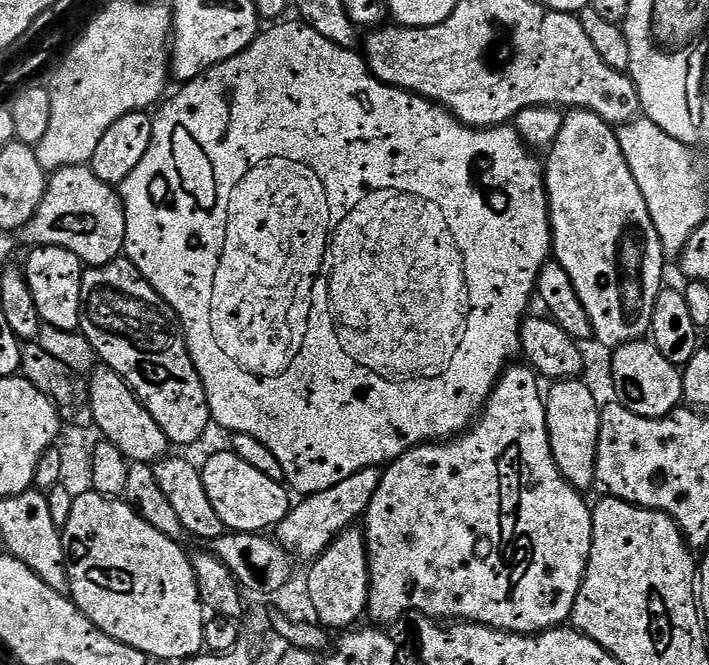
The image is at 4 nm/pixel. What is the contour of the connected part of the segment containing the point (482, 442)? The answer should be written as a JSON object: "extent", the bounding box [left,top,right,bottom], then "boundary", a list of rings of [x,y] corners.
{"extent":[362,366,592,636],"boundary":[[[509,366],[509,367],[507,367],[507,368],[505,368],[505,369],[504,369],[504,374],[503,374],[503,376],[501,376],[501,377],[500,377],[500,380],[499,380],[499,382],[497,382],[497,384],[496,384],[496,389],[495,389],[495,390],[494,390],[494,391],[493,391],[493,392],[492,392],[492,393],[490,393],[490,395],[488,395],[488,400],[487,400],[487,401],[486,401],[486,403],[484,403],[484,410],[483,410],[483,412],[481,412],[481,413],[480,413],[480,415],[479,415],[479,417],[478,417],[478,419],[477,419],[477,420],[476,420],[476,421],[475,421],[475,423],[473,423],[473,424],[472,424],[472,425],[471,425],[471,427],[469,427],[469,428],[468,428],[468,429],[467,429],[467,430],[465,430],[465,431],[463,431],[463,432],[461,432],[461,433],[460,433],[460,435],[459,435],[459,436],[457,436],[457,437],[455,437],[455,438],[449,438],[449,439],[447,439],[447,440],[445,440],[445,441],[443,441],[443,442],[429,442],[429,443],[427,443],[427,444],[422,444],[422,445],[420,445],[420,447],[418,447],[418,448],[412,448],[412,449],[411,449],[411,450],[409,450],[409,451],[408,451],[408,452],[407,452],[407,453],[406,453],[406,454],[402,454],[402,455],[401,455],[401,456],[399,456],[399,457],[398,457],[398,458],[397,458],[397,459],[396,459],[396,460],[394,460],[394,461],[391,461],[391,463],[389,463],[389,464],[388,464],[388,465],[387,465],[387,467],[385,467],[385,468],[384,468],[384,469],[383,469],[383,472],[382,472],[382,475],[381,475],[381,478],[380,478],[380,485],[379,485],[379,486],[378,486],[378,490],[374,490],[374,498],[373,498],[373,499],[372,499],[372,501],[371,501],[371,502],[370,502],[370,506],[369,506],[369,507],[368,507],[368,511],[367,511],[367,512],[365,512],[365,513],[364,513],[364,515],[363,515],[363,517],[362,517],[362,531],[363,531],[363,534],[364,534],[364,540],[365,540],[365,542],[366,542],[366,543],[367,543],[367,544],[368,544],[368,569],[369,569],[369,570],[370,570],[370,590],[369,590],[369,591],[368,591],[368,610],[367,610],[367,615],[368,615],[368,616],[369,616],[369,617],[371,617],[371,616],[373,616],[373,618],[374,618],[374,619],[376,619],[376,620],[396,620],[396,619],[398,619],[398,618],[399,618],[399,616],[400,616],[400,612],[404,612],[404,611],[406,611],[406,610],[407,610],[407,608],[408,608],[408,607],[412,607],[412,608],[413,608],[413,610],[414,610],[414,611],[416,611],[416,612],[421,612],[421,614],[422,614],[422,615],[424,615],[424,618],[431,618],[431,619],[432,619],[432,620],[433,620],[433,621],[436,621],[436,622],[467,622],[467,623],[469,623],[469,624],[485,624],[485,626],[487,626],[487,628],[500,628],[500,629],[502,629],[502,630],[503,630],[503,631],[504,631],[504,632],[520,632],[520,633],[521,633],[521,634],[523,634],[523,636],[531,636],[531,635],[533,635],[533,634],[535,634],[535,633],[537,633],[537,632],[546,632],[546,631],[548,631],[548,629],[549,629],[549,628],[558,628],[558,627],[561,627],[561,626],[564,626],[564,625],[567,625],[567,624],[568,624],[568,623],[569,623],[569,620],[570,620],[570,617],[571,617],[571,614],[572,614],[572,611],[573,611],[573,610],[574,610],[574,602],[575,602],[575,601],[576,601],[576,599],[577,599],[577,598],[578,598],[578,590],[579,590],[579,589],[580,589],[580,587],[581,587],[581,586],[582,586],[582,582],[583,582],[583,581],[584,581],[584,575],[585,575],[585,574],[586,574],[586,566],[587,566],[587,565],[588,565],[588,559],[589,559],[589,558],[590,558],[590,546],[591,546],[591,545],[592,545],[592,508],[591,508],[591,507],[590,507],[590,504],[587,504],[587,502],[586,502],[586,501],[584,501],[584,500],[583,500],[583,498],[582,498],[582,497],[580,497],[580,496],[583,496],[583,495],[582,495],[582,492],[581,492],[581,489],[578,489],[578,488],[575,488],[575,487],[574,487],[574,486],[570,486],[570,482],[566,482],[566,478],[564,478],[564,477],[563,477],[563,476],[562,476],[562,474],[561,474],[561,473],[560,473],[560,471],[559,471],[559,470],[558,470],[558,466],[557,466],[557,465],[556,465],[556,463],[555,463],[555,462],[554,462],[554,454],[553,454],[553,453],[552,453],[552,451],[551,451],[551,450],[550,450],[550,434],[549,434],[549,433],[548,433],[548,427],[547,427],[547,426],[546,426],[546,400],[545,400],[545,397],[544,397],[544,396],[543,396],[543,395],[542,395],[542,388],[541,388],[541,392],[540,392],[540,384],[541,384],[541,381],[540,381],[540,380],[539,380],[539,379],[538,379],[538,376],[537,376],[537,374],[536,374],[536,372],[534,372],[534,371],[533,371],[533,370],[532,370],[532,368],[530,368],[530,367],[528,367],[528,366],[523,366],[523,368],[516,368],[516,367],[517,367],[517,366]]]}

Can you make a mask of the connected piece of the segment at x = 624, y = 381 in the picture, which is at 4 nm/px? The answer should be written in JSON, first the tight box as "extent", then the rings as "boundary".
{"extent":[611,338,684,420],"boundary":[[[645,338],[624,344],[615,349],[611,356],[615,399],[626,410],[639,416],[661,420],[663,416],[668,416],[681,407],[684,400],[681,369],[675,364],[666,362],[666,358],[662,358],[662,354],[651,339]]]}

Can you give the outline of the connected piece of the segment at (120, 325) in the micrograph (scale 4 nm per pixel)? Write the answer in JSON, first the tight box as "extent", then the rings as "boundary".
{"extent":[81,258,213,446],"boundary":[[[117,258],[111,260],[109,264],[103,264],[97,268],[89,267],[87,271],[84,272],[81,296],[83,299],[82,331],[84,337],[88,339],[90,346],[94,346],[97,357],[99,357],[107,367],[113,368],[113,370],[132,387],[134,394],[146,406],[146,410],[150,410],[154,422],[158,422],[158,426],[162,426],[162,430],[166,434],[169,445],[176,446],[177,444],[177,446],[183,446],[202,437],[202,432],[206,430],[207,424],[213,421],[212,412],[208,409],[208,399],[206,398],[204,383],[198,374],[198,370],[194,366],[194,362],[190,358],[188,342],[184,339],[184,330],[180,326],[180,317],[177,316],[175,310],[173,310],[173,308],[152,289],[152,283],[145,280],[140,271],[132,265],[131,260],[127,258]]]}

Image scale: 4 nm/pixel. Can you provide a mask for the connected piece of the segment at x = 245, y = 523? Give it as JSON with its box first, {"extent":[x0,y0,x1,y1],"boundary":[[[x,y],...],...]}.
{"extent":[200,450,294,533],"boundary":[[[233,450],[216,454],[200,469],[200,474],[206,495],[229,533],[267,533],[282,523],[294,503],[289,489],[283,483],[256,470]]]}

